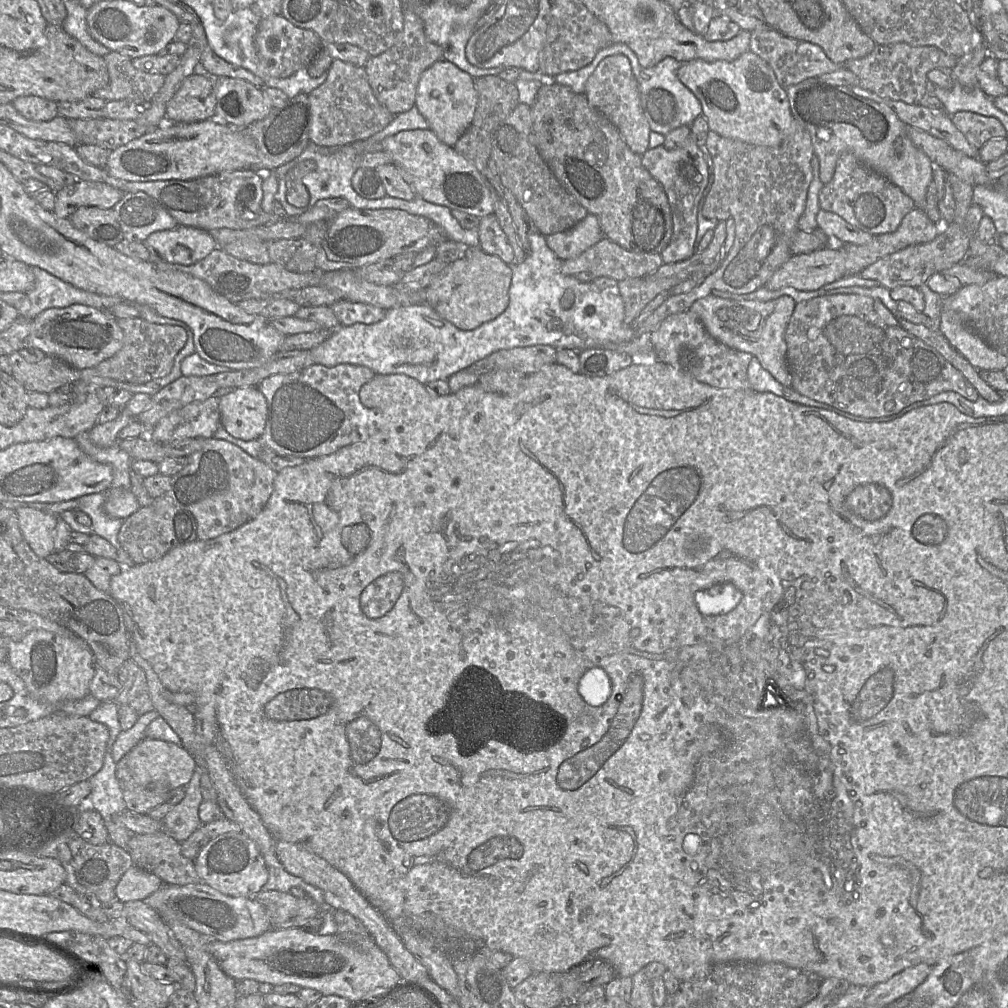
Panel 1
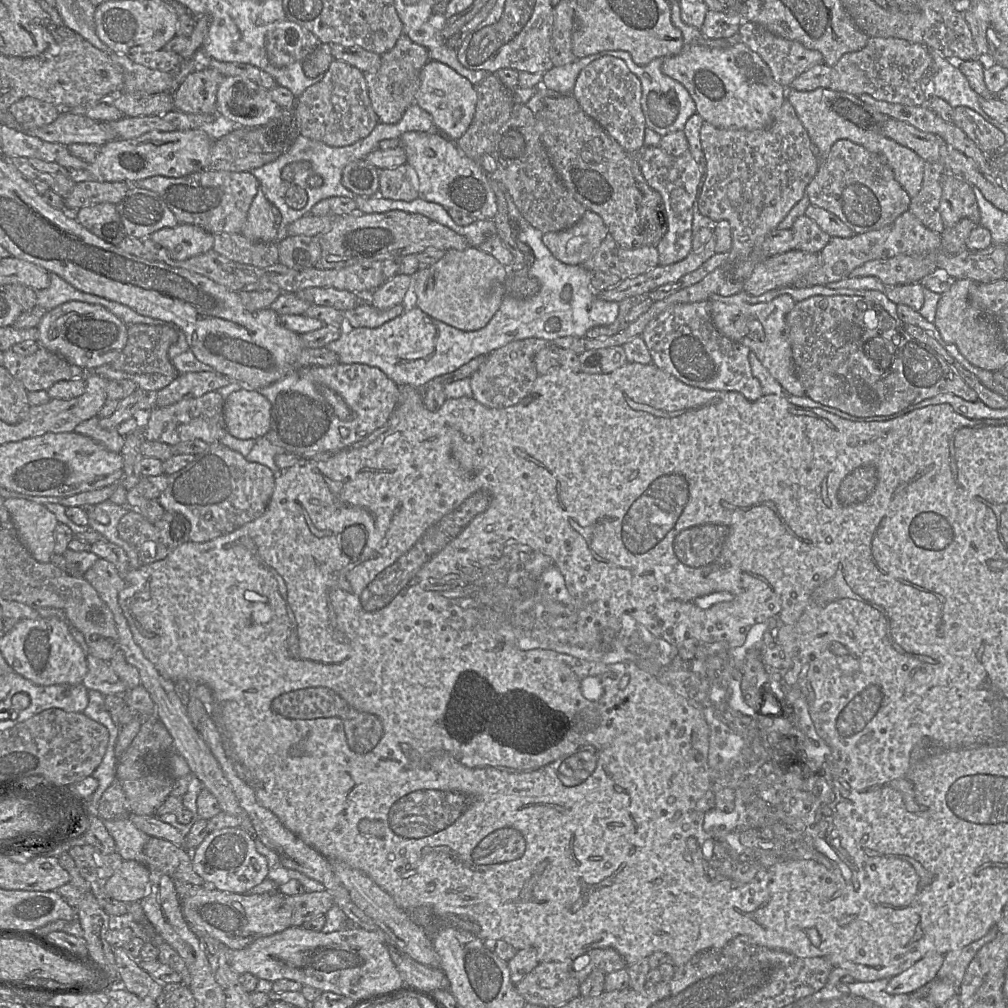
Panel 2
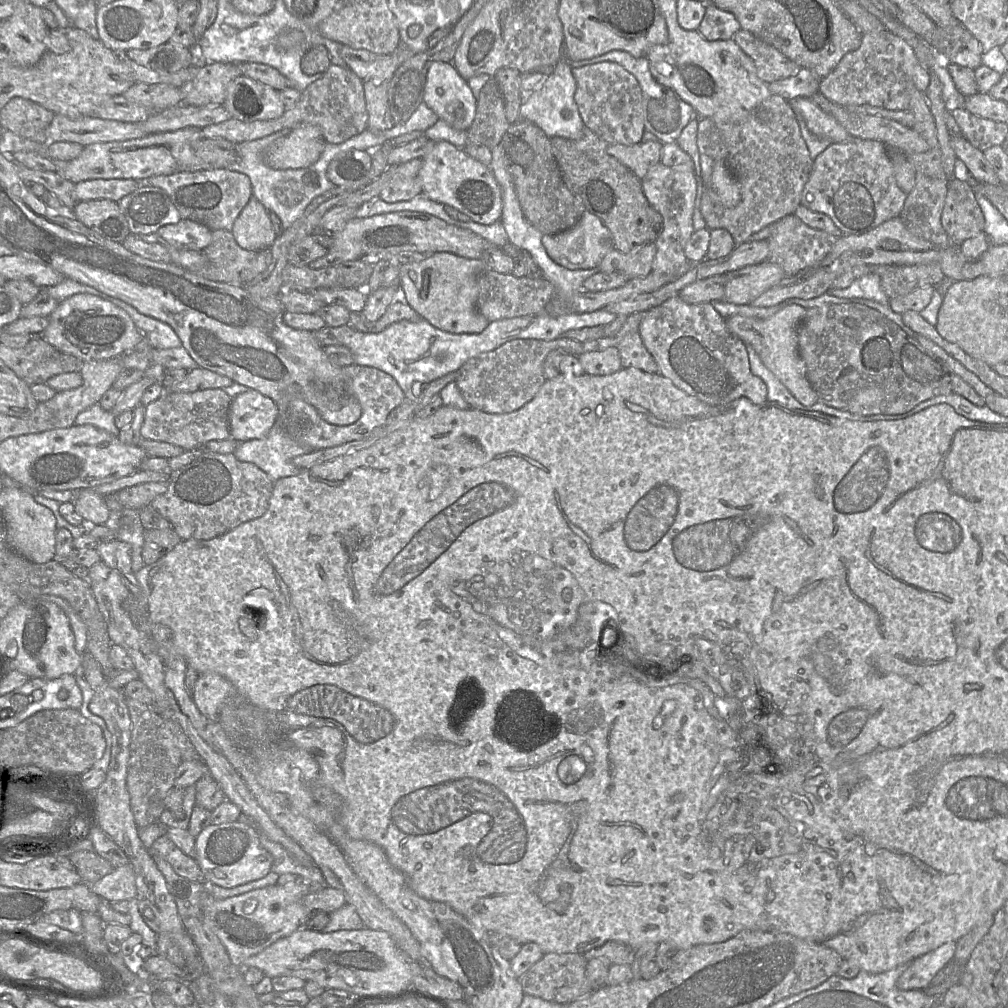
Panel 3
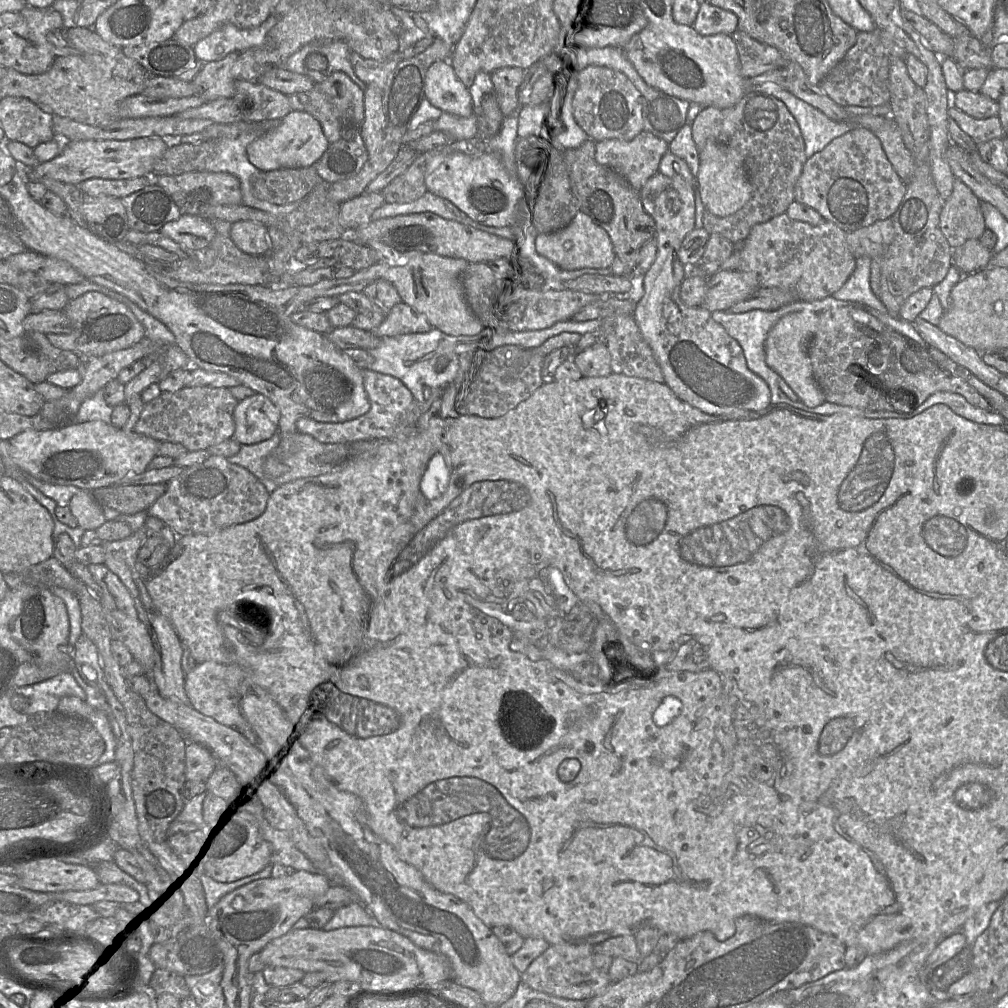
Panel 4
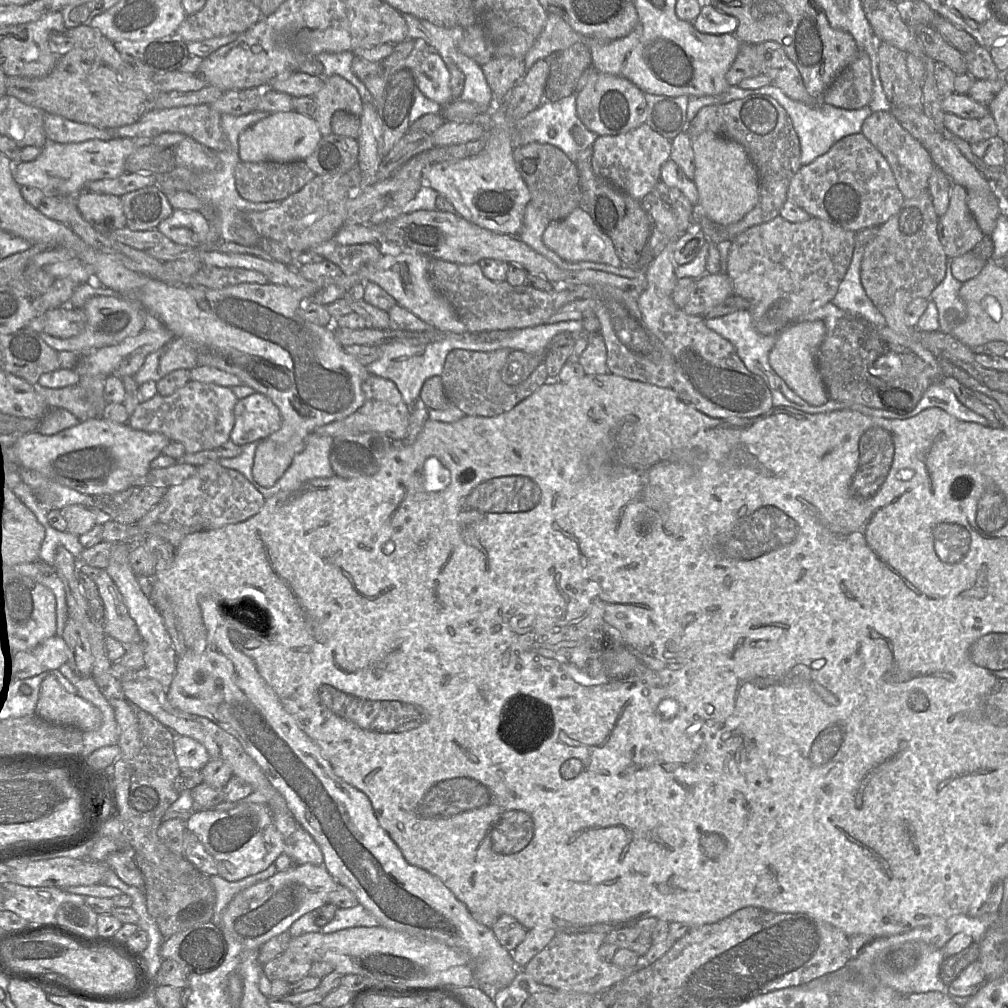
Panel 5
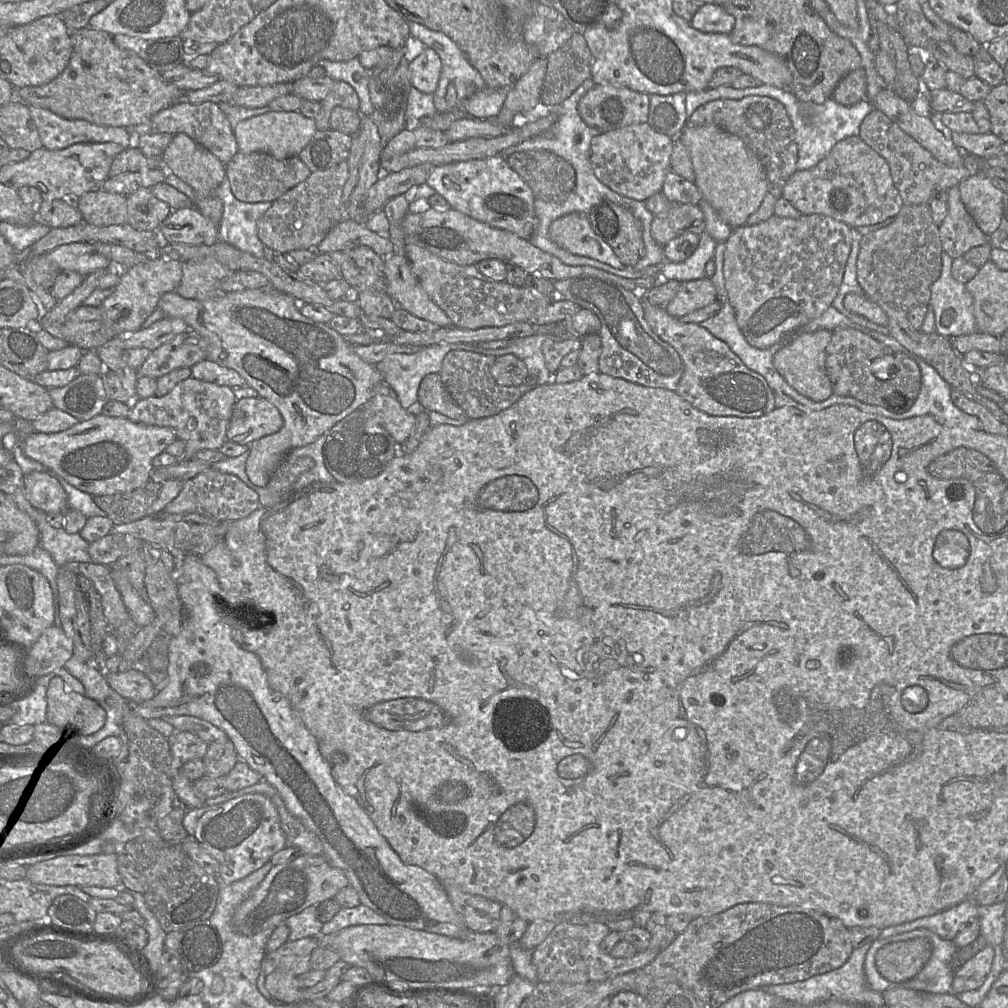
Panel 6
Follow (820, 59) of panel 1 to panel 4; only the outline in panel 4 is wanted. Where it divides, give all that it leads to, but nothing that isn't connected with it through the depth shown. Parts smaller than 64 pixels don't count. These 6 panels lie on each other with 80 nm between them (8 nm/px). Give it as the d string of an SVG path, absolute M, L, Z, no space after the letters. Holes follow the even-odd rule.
M740 30L731 36L736 43L741 75L745 79L784 67L785 58L776 48L761 43Z

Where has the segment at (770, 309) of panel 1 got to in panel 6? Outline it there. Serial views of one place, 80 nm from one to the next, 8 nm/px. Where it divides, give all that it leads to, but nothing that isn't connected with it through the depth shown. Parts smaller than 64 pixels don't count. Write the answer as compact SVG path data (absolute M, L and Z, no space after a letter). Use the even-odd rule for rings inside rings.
M826 329L814 332L797 331L794 335L786 336L789 337L788 342L773 358L775 369L787 383L801 395L815 402L822 402L834 394L825 366L826 348L831 340L831 332Z

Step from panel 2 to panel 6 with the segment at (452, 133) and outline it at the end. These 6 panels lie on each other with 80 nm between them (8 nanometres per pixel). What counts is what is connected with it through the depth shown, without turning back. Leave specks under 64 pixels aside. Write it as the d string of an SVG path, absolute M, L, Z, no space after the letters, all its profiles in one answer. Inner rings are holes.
M426 47L409 63L412 86L423 93L433 95L438 85L441 68L441 59L436 51Z

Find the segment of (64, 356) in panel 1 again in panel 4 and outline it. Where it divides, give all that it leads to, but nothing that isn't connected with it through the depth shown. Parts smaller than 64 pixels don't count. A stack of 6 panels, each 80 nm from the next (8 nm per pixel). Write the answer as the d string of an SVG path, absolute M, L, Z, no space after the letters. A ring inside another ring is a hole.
M87 292L76 299L69 300L68 304L66 307L63 309L64 313L66 316L69 318L71 324L72 324L72 331L68 334L55 334L55 333L50 333L47 334L46 337L48 341L56 348L59 348L61 350L67 350L71 351L75 354L77 354L79 357L89 357L89 356L102 356L111 352L115 352L118 350L126 349L139 341L141 341L145 337L145 329L143 325L138 321L138 319L135 317L135 315L132 313L132 311L122 302L119 302L115 299L112 299L108 296L105 296L104 294L101 294L99 292Z

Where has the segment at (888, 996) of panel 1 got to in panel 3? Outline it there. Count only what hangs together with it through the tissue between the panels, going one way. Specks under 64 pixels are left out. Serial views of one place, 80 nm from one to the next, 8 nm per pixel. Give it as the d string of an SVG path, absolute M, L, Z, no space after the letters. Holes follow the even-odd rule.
M947 942L914 959L898 978L900 990L923 990L946 964L954 959L956 942Z

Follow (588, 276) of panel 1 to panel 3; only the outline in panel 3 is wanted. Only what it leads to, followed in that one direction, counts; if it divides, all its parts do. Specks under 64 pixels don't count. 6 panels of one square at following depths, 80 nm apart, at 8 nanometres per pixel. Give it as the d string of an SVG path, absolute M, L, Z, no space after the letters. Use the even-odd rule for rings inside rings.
M649 243L632 253L622 253L613 248L601 261L601 272L618 274L626 280L645 277L652 271L657 253L656 244Z

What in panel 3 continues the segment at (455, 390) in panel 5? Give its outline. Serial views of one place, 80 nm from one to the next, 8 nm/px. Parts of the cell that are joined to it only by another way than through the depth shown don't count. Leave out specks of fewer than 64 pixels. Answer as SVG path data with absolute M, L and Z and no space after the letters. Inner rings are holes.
M642 312L631 314L628 321L614 336L579 342L566 337L550 341L535 339L516 339L504 343L497 349L484 352L469 359L457 370L456 384L462 397L470 408L489 414L506 414L513 412L528 403L538 393L547 380L544 376L543 364L547 355L556 349L580 356L586 352L602 351L616 346L628 333L639 332Z

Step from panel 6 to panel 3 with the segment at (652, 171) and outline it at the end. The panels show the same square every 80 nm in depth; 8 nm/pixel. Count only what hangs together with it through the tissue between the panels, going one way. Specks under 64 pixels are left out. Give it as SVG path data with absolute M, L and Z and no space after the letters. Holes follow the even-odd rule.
M659 140L634 145L610 144L607 152L643 179L649 168L660 162L663 143Z

